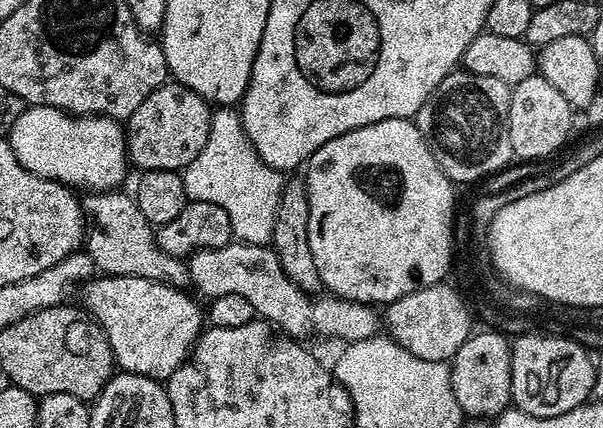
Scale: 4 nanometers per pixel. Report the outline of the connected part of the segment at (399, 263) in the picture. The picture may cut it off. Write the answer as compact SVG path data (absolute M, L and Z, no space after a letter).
M387 118L382 120L378 124L366 124L362 128L357 130L351 130L346 132L342 136L338 136L334 140L330 140L326 144L322 144L322 148L318 148L314 153L308 157L306 163L306 185L308 188L308 199L310 200L310 252L314 256L314 265L318 268L318 276L320 277L320 285L329 295L344 298L347 302L367 302L369 304L387 304L398 300L402 296L406 296L410 292L418 292L422 288L427 286L439 286L445 281L444 278L448 274L448 269L452 266L452 217L456 214L456 194L454 189L454 183L451 178L446 177L442 172L442 168L438 164L438 160L432 155L432 150L426 144L426 140L422 136L422 132L416 127L415 121L407 118Z

